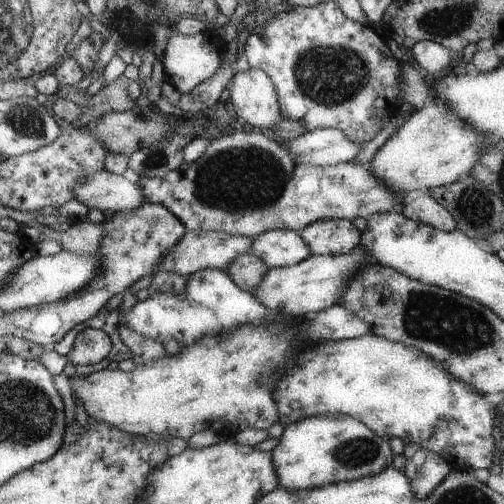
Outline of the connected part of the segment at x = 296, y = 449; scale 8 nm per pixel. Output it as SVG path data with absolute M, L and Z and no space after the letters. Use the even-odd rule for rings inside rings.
M317 415L306 417L298 422L286 425L278 444L271 450L272 462L278 477L280 488L287 491L314 490L340 481L352 482L364 477L377 475L381 470L390 467L394 454L390 443L374 434L365 424L351 416Z

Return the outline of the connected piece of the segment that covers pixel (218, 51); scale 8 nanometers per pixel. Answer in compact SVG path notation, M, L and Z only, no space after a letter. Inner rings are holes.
M213 31L200 32L199 34L182 35L171 33L168 36L168 44L160 57L164 65L166 81L178 89L180 94L186 94L193 90L204 80L208 81L220 70L225 59L225 42Z

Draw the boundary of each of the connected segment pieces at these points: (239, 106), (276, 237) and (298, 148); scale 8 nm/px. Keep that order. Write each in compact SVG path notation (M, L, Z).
M260 68L236 72L225 98L232 102L237 117L244 118L252 127L273 130L283 119L276 88Z
M286 229L269 230L255 236L248 252L261 258L268 268L292 266L311 255L304 239Z
M316 129L300 134L282 146L288 148L302 163L327 167L355 159L363 144L348 138L348 134L335 129Z

